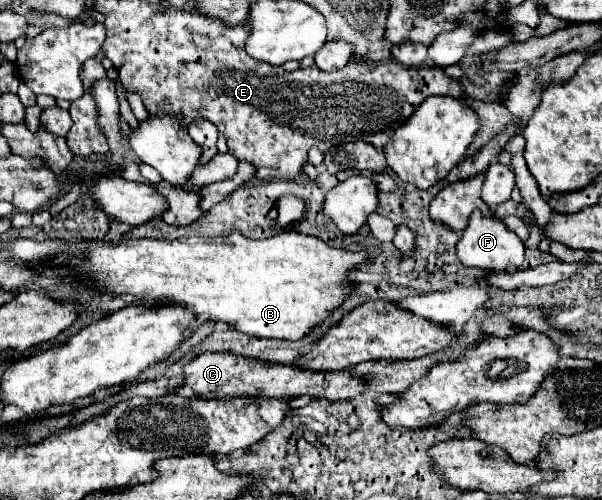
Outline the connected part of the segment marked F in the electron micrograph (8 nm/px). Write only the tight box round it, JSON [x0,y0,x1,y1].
[456,211,524,271]

